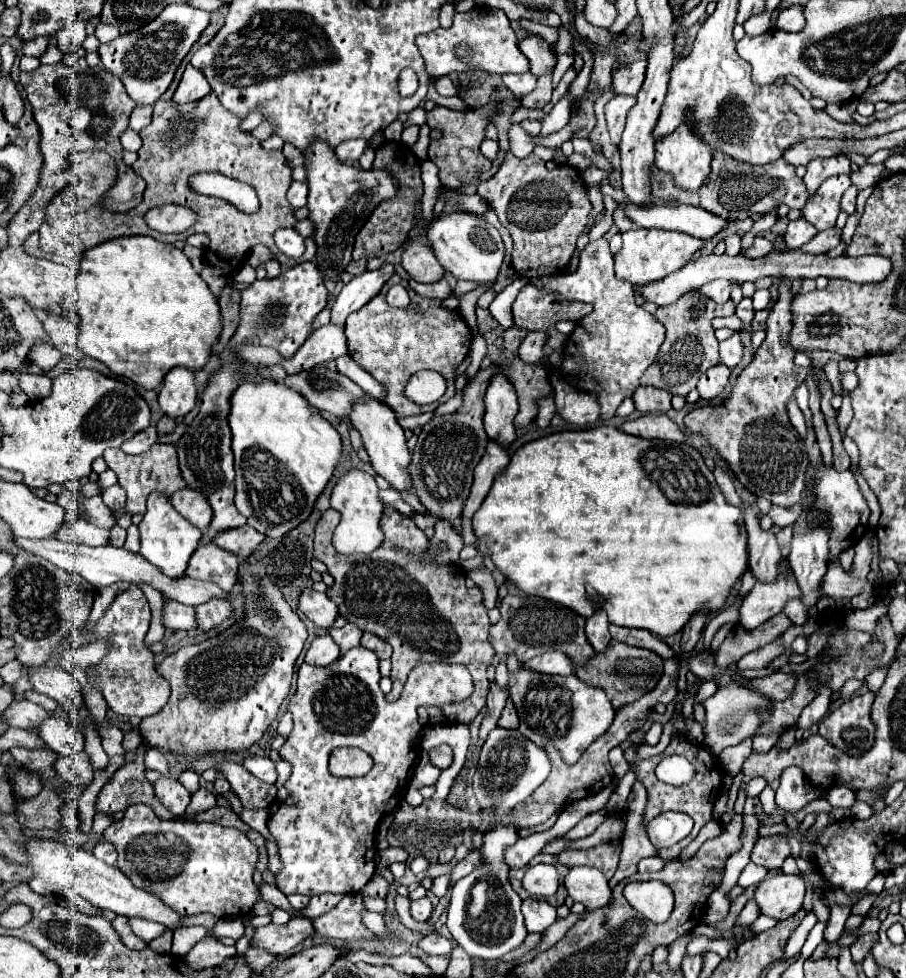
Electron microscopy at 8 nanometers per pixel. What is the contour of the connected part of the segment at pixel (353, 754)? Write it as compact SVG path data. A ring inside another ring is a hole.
M351 747L335 749L329 757L329 771L335 777L361 777L373 767L373 759L361 751Z

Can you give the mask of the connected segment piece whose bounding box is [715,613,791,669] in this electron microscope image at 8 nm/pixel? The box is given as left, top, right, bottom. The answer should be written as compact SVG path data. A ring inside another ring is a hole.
M783 613L775 615L773 619L765 621L761 627L757 627L753 631L747 631L741 625L735 625L715 654L716 665L725 669L725 667L737 663L743 655L747 655L755 649L761 649L767 643L771 643L773 639L777 639L787 627L791 627L791 621Z

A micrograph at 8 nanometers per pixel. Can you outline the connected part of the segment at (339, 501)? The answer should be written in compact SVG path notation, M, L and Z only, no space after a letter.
M359 469L349 471L335 485L331 495L331 507L341 513L341 523L337 525L333 535L333 547L339 553L371 553L383 543L385 535L379 529L379 521L381 521L385 503L379 497L379 487L375 483L375 477Z

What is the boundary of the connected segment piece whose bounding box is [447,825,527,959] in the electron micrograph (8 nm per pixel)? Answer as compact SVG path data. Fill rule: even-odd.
M497 825L493 831L485 833L485 843L481 849L481 855L487 859L485 865L477 867L471 875L463 877L461 881L455 883L451 889L451 905L449 905L449 915L447 915L447 929L451 937L455 939L457 945L461 945L471 957L481 957L481 959L499 959L501 955L513 951L523 943L527 937L527 929L523 923L521 915L521 897L513 891L507 873L509 867L503 861L503 853L507 845L513 845L519 839L517 827L513 825ZM485 881L487 887L487 905L483 911L473 911L473 887Z

